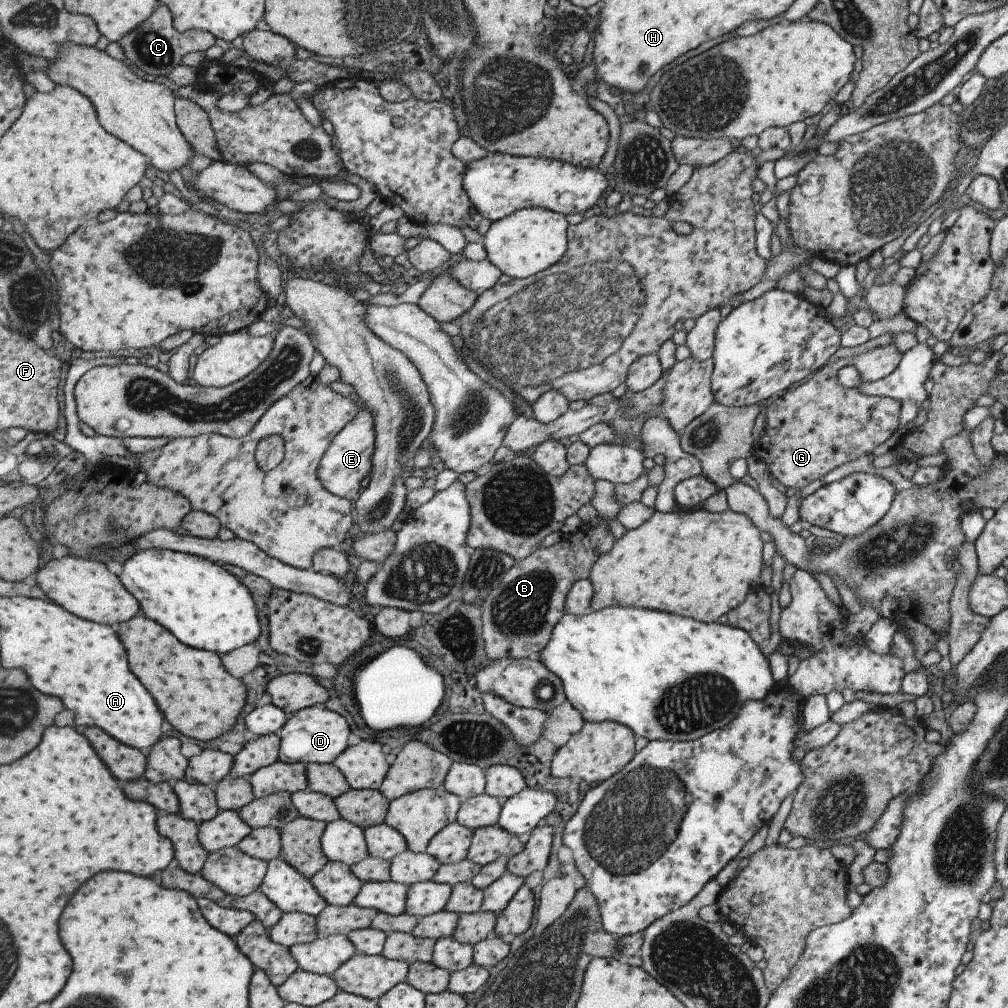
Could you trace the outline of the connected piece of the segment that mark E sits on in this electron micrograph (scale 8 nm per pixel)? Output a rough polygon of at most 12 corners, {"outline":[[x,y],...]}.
{"outline":[[372,412],[333,440],[319,465],[323,486],[358,500],[374,467]]}

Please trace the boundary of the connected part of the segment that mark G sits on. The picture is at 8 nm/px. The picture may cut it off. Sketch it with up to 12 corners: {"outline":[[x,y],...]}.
{"outline":[[894,344],[827,364],[766,410],[753,458],[799,490],[883,444],[900,404],[846,390],[895,370]]}

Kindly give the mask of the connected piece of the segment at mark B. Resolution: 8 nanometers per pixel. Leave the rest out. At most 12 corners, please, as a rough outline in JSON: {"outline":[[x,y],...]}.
{"outline":[[582,526],[515,560],[480,607],[488,659],[537,658],[616,540]]}

